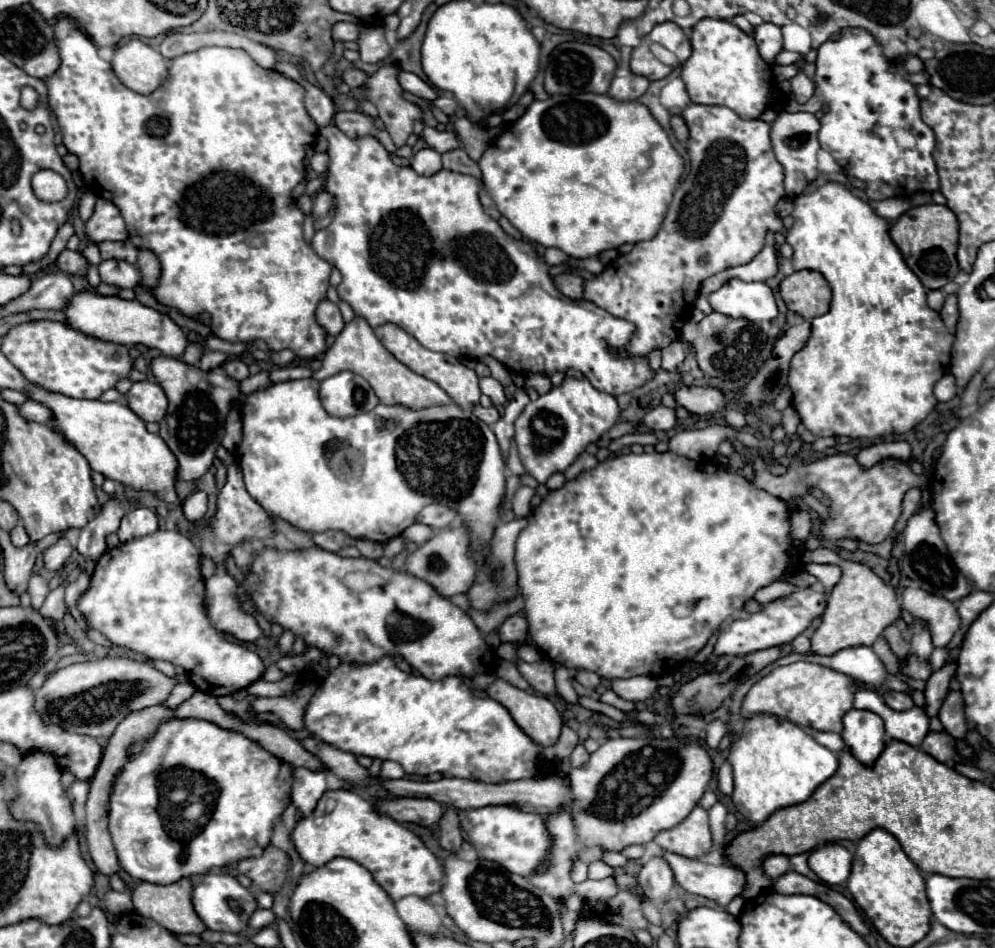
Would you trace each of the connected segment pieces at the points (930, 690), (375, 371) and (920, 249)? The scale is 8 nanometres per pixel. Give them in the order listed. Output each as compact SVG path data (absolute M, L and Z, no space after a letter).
M946 662L940 670L932 672L930 678L928 678L928 684L926 684L926 714L928 716L936 716L942 702L946 700L946 696L950 694L950 680L954 678L956 674L956 662Z
M354 316L350 322L344 324L344 330L336 336L334 344L324 352L322 358L322 368L314 372L316 380L324 380L332 374L338 374L342 370L350 370L354 374L360 374L372 390L376 390L376 396L380 398L382 404L402 404L412 410L420 408L430 408L430 406L440 406L440 404L450 404L450 396L432 380L412 372L408 366L404 366L400 360L396 360L376 338L374 330L362 316Z
M924 204L914 206L908 212L904 212L892 226L890 236L894 244L904 254L904 260L914 270L914 274L922 280L922 284L928 290L938 290L944 284L952 282L958 276L958 218L948 206L940 204Z

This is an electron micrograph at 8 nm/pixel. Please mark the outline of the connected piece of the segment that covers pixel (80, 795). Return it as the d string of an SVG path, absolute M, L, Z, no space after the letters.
M76 780L72 784L72 798L74 798L74 806L84 806L86 798L88 798L89 781Z

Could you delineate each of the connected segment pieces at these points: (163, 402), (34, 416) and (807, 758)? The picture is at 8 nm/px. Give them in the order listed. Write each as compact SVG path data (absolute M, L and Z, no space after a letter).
M134 382L132 388L124 394L124 398L130 410L136 412L144 422L160 422L166 414L168 398L156 382Z
M38 402L20 404L20 414L24 414L24 418L40 422L40 424L52 424L52 420L54 420L52 410L48 406L44 406L44 404L38 404Z
M754 714L742 722L742 732L732 742L728 762L734 774L732 802L752 824L762 824L780 808L806 802L838 768L834 752L818 744L798 724L780 720L774 714Z

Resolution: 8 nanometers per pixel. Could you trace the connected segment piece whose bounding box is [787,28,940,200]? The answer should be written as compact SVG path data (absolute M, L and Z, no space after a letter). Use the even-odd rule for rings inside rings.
M844 28L836 40L828 40L818 48L814 96L803 105L791 99L787 106L789 112L813 114L826 104L830 106L820 120L820 146L834 156L848 176L866 182L866 194L870 200L904 196L906 192L916 190L936 192L940 188L936 162L932 158L936 146L934 132L920 116L916 86L910 84L902 72L894 72L892 66L894 62L882 52L882 46L868 30ZM894 128L910 130L918 140L916 148L900 148L892 138ZM914 168L924 168L924 176L920 172L916 174Z

